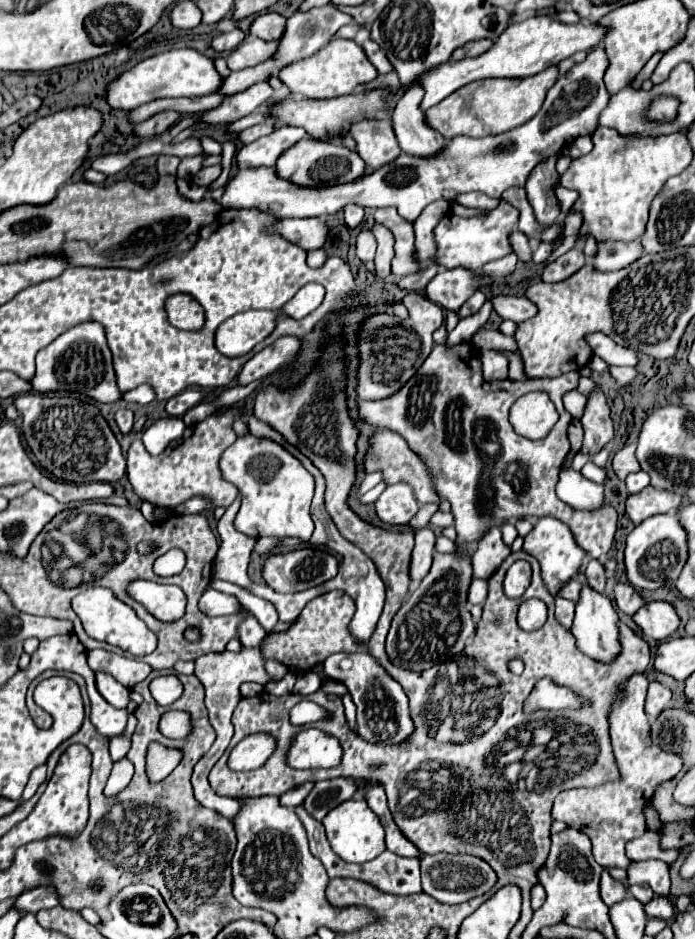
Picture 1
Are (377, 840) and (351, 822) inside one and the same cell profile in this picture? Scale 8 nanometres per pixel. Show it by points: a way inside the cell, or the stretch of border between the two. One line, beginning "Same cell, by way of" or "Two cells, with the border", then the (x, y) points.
Same cell, by way of (365, 830)

